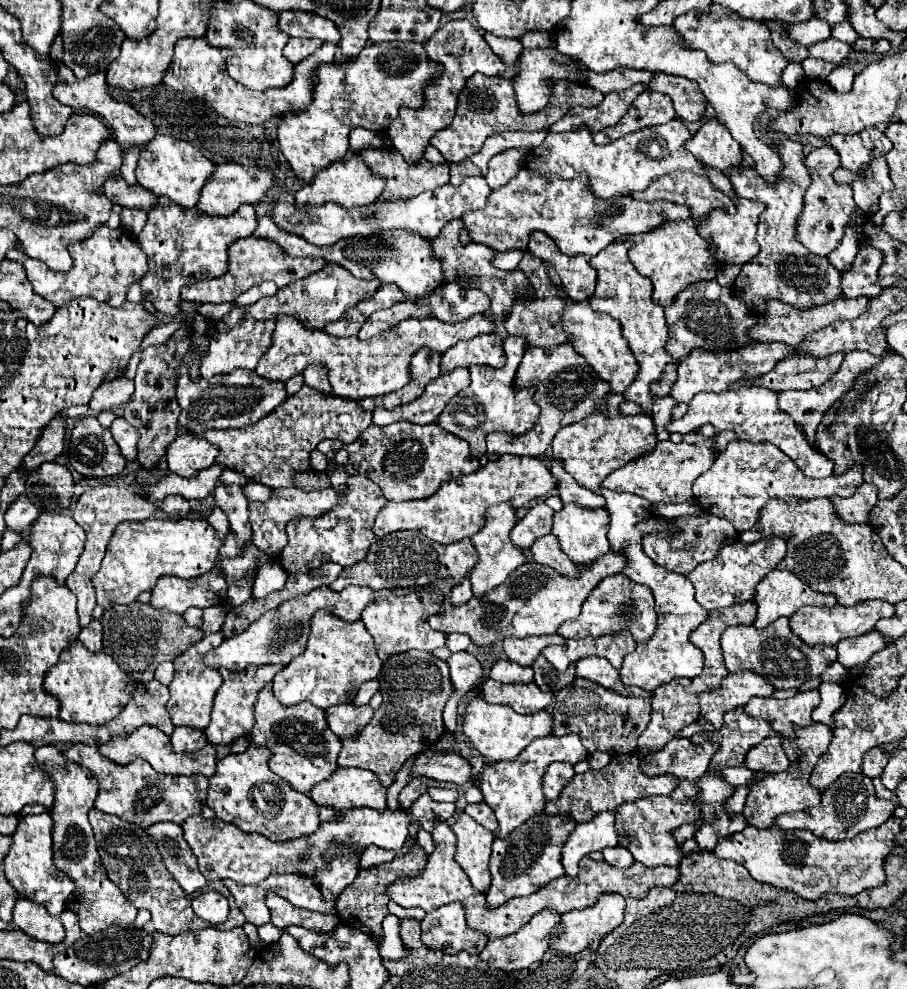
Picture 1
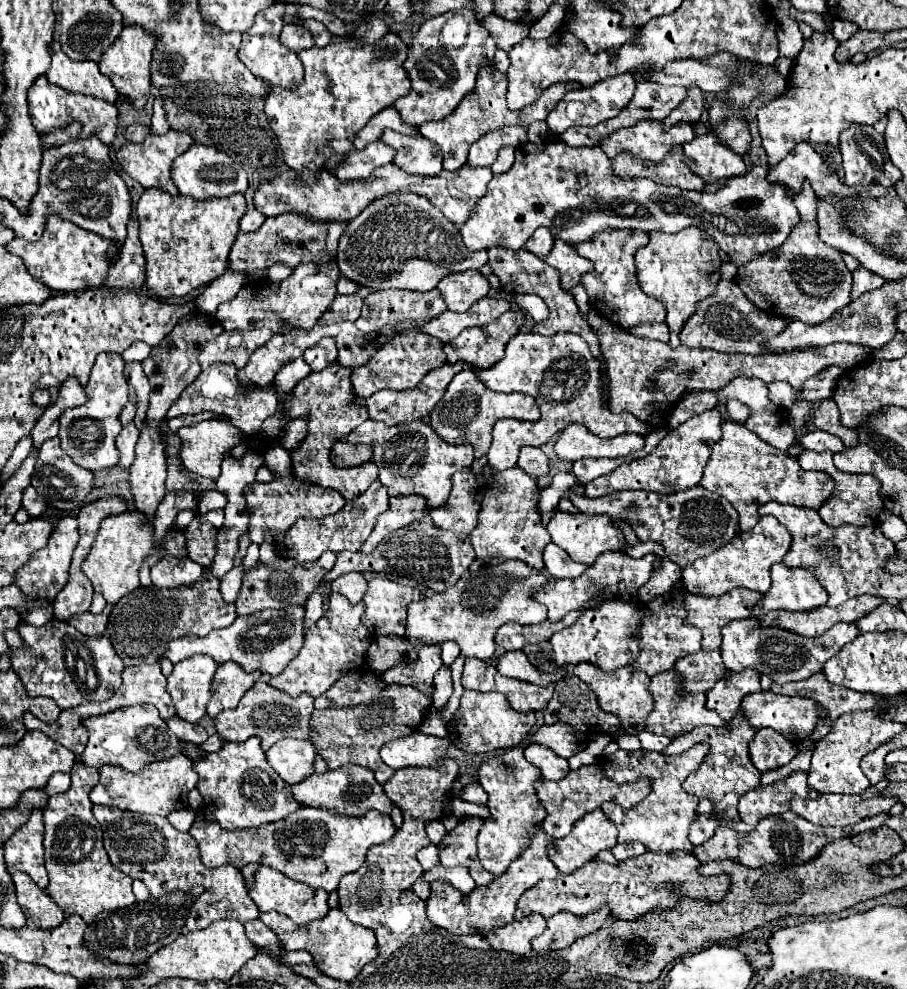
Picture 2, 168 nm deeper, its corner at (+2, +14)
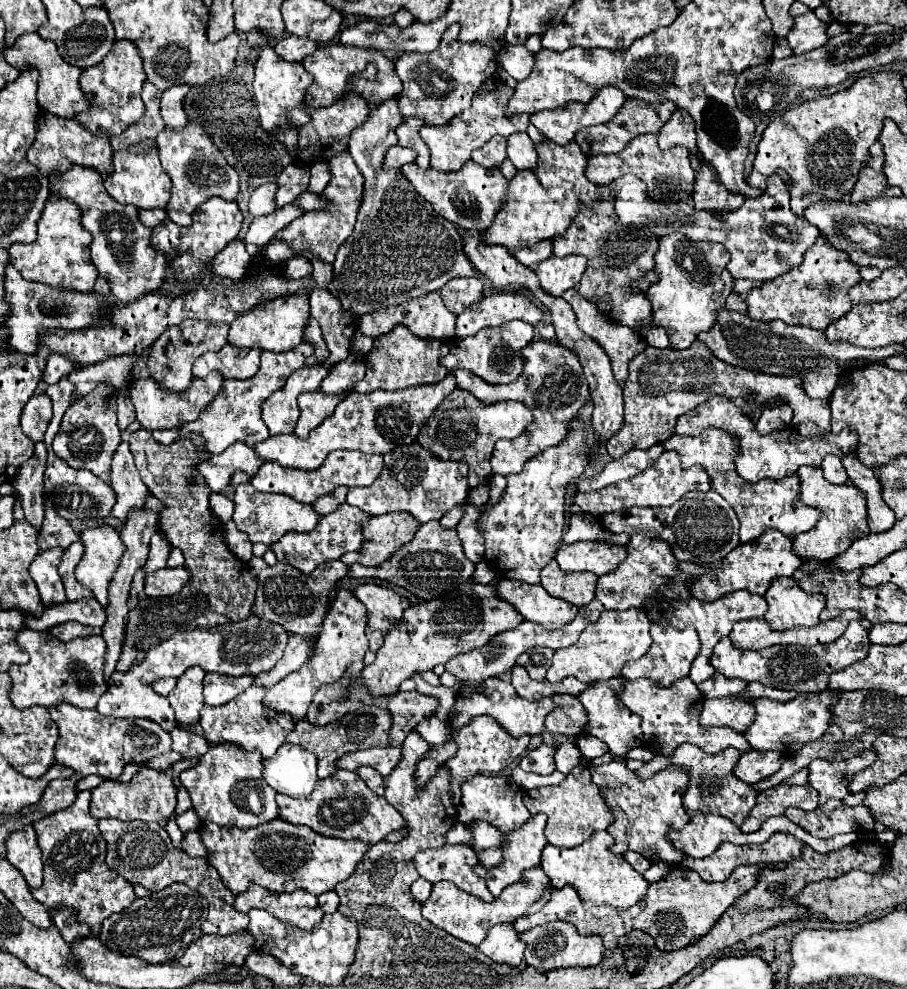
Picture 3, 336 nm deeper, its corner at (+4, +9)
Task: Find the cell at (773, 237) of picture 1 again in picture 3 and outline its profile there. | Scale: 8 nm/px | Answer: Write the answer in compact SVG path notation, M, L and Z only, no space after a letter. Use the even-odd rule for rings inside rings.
M820 238L820 242L816 242L816 246L812 246L812 250L808 250L808 254L804 256L802 266L792 270L792 274L784 274L782 278L764 282L762 288L754 288L748 292L748 316L760 322L784 320L788 324L824 330L828 328L828 324L850 312L852 302L848 298L848 290L860 280L862 276L858 272L858 266L852 266L852 262L848 262L848 254L830 246L826 238Z

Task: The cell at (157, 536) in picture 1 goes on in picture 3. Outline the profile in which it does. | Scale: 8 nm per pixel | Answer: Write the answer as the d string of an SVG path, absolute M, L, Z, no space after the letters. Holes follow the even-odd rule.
M110 526L88 528L80 534L84 542L84 554L76 564L76 580L90 588L96 600L106 606L106 592L112 574L120 562L120 554L124 554L124 544L120 542L120 534Z

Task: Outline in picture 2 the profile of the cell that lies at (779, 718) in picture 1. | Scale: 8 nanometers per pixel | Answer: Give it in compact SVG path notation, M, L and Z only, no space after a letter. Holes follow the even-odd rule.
M758 691L758 693L750 693L742 699L742 709L748 721L752 721L754 727L772 727L778 733L782 733L788 741L792 743L800 743L804 737L808 737L814 727L816 727L816 713L814 713L814 701L810 697L788 697L788 695L780 695L780 693L772 693L772 691Z

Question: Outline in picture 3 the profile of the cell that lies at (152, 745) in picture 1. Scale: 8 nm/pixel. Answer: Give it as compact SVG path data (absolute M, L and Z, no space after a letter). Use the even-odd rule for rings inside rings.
M64 702L48 708L52 720L60 728L56 742L56 762L84 776L98 774L102 778L118 778L130 760L144 762L158 754L170 752L170 734L148 718L112 718L96 710L80 710Z

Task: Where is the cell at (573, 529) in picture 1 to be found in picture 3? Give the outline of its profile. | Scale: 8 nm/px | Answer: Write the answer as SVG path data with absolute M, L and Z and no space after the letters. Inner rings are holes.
M604 542L562 544L556 554L556 562L562 572L592 572L596 576L614 572L624 558L624 546L608 546Z

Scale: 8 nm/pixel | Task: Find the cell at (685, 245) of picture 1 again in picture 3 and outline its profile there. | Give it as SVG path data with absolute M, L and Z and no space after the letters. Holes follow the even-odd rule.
M670 234L660 238L660 248L656 252L654 270L660 274L660 282L648 290L648 300L652 304L652 326L662 326L670 338L674 350L688 348L696 334L708 332L716 324L714 312L724 308L728 294L732 292L734 278L726 270L730 254L722 244L692 242L684 234ZM684 260L692 260L692 272L684 270Z

